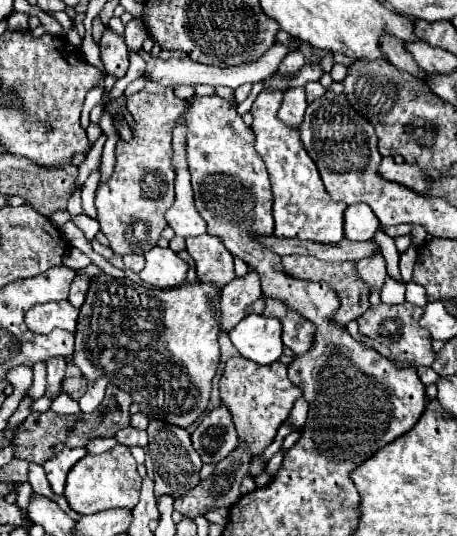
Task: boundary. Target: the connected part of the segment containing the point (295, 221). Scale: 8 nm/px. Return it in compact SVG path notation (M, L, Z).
M262 90L254 104L252 104L252 130L256 136L256 150L266 162L270 180L272 180L272 194L274 194L274 234L278 238L300 238L310 242L324 242L334 244L344 238L342 232L342 216L346 204L330 200L326 196L326 188L322 188L322 178L316 170L316 164L306 154L298 128L286 128L278 118L276 112L282 104L282 92L266 92Z

